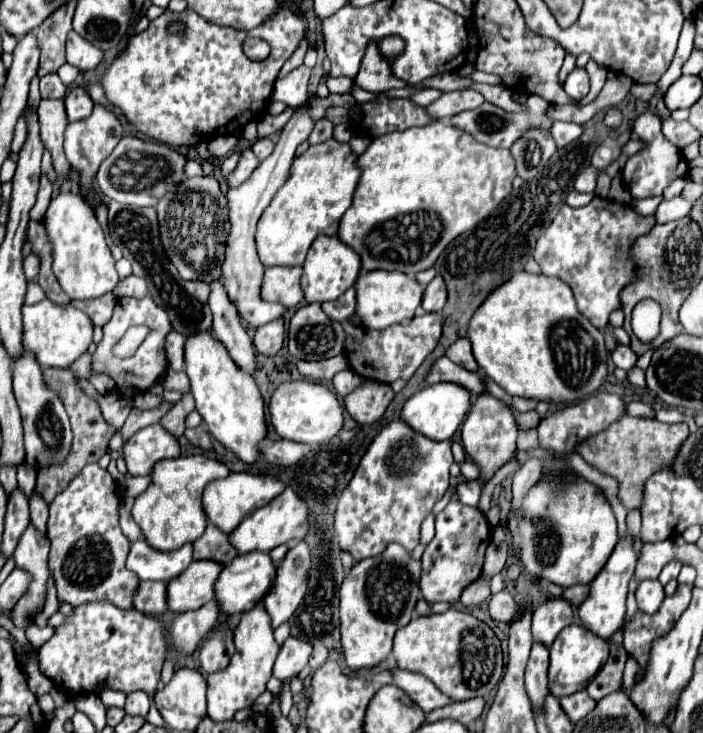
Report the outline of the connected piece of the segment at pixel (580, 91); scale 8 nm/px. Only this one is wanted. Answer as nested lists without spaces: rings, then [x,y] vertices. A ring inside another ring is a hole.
[[[576,67],[564,81],[564,91],[572,97],[572,99],[584,99],[586,93],[590,91],[590,81],[588,81],[588,73],[584,67]]]

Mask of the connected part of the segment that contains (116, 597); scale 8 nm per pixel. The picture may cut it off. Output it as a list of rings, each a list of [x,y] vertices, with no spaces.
[[[98,463],[84,467],[52,501],[48,519],[48,563],[60,601],[78,607],[80,603],[110,599],[118,607],[132,607],[132,595],[140,581],[124,565],[130,541],[118,525],[118,503],[120,487]]]

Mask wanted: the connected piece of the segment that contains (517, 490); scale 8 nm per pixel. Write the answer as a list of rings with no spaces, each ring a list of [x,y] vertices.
[[[528,459],[524,463],[524,467],[520,467],[514,473],[514,481],[512,481],[514,497],[520,497],[522,493],[530,491],[536,485],[536,481],[540,479],[540,473],[542,473],[542,461],[540,459]]]

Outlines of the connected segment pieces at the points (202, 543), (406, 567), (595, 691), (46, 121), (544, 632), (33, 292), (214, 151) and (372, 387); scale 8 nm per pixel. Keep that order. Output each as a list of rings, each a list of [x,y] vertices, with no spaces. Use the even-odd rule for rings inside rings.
[[[212,523],[206,525],[206,531],[192,543],[192,547],[196,561],[208,559],[222,565],[228,565],[238,553],[234,547],[230,547],[228,535],[224,535],[218,527],[212,527]]]
[[[388,543],[384,553],[358,561],[344,577],[340,587],[340,621],[342,621],[342,649],[350,669],[374,667],[392,651],[394,633],[406,627],[412,619],[412,611],[420,597],[420,559],[412,559],[412,553],[398,543]]]
[[[612,643],[610,645],[610,657],[604,663],[604,667],[600,669],[600,673],[590,681],[588,685],[588,695],[594,701],[600,701],[602,697],[620,691],[622,689],[622,673],[624,673],[624,665],[626,665],[628,653],[622,645]]]
[[[42,99],[38,107],[38,121],[40,121],[40,139],[44,149],[52,153],[52,165],[58,175],[70,177],[72,167],[64,157],[64,129],[68,125],[64,103],[58,99]]]
[[[552,597],[534,611],[534,619],[532,619],[534,641],[552,645],[556,635],[572,623],[574,623],[572,605],[564,597]]]
[[[34,281],[28,282],[28,291],[26,291],[26,303],[38,303],[46,297],[46,293],[42,291],[42,287]]]
[[[230,135],[230,137],[216,137],[208,143],[208,151],[212,157],[226,157],[228,153],[234,151],[234,147],[238,145],[238,137]]]
[[[368,379],[356,391],[352,391],[344,399],[344,403],[346,403],[346,411],[352,415],[356,423],[372,425],[386,413],[392,399],[394,399],[394,391],[388,383]]]

